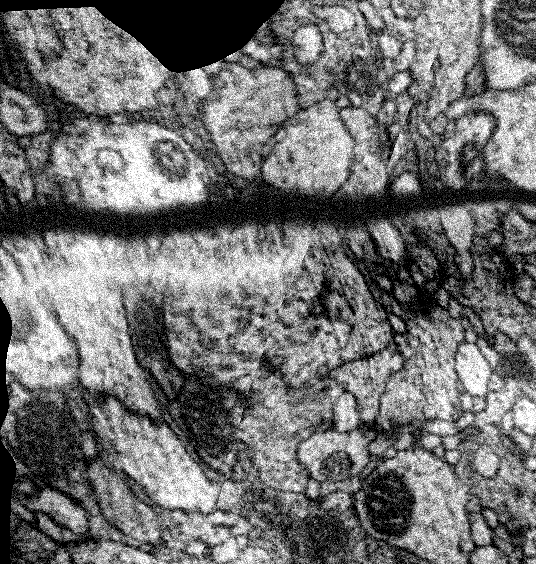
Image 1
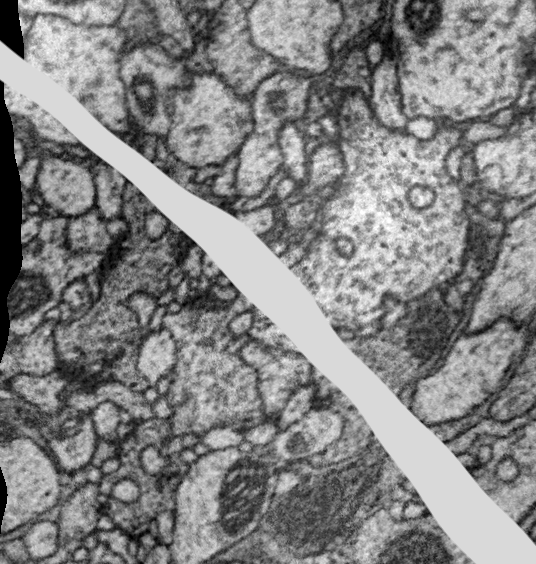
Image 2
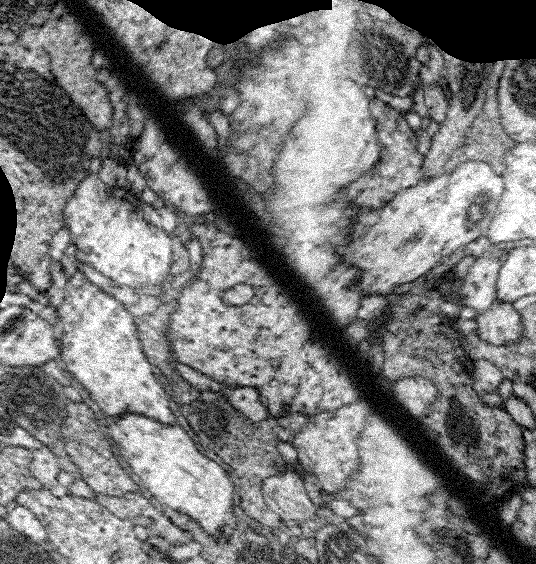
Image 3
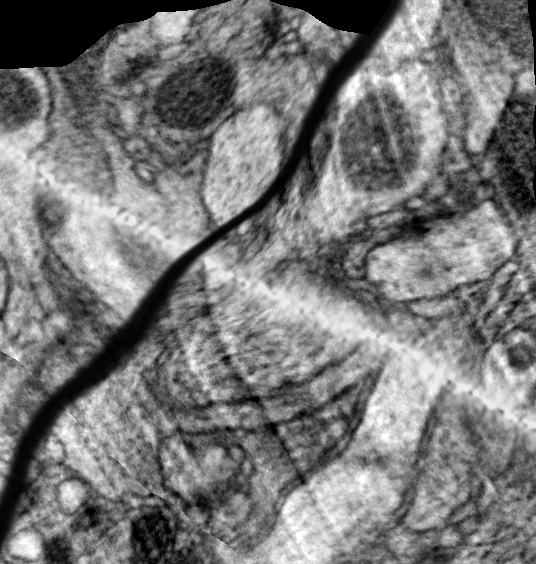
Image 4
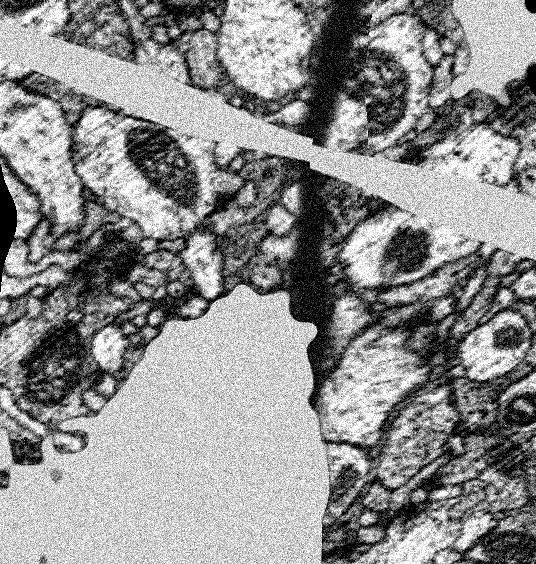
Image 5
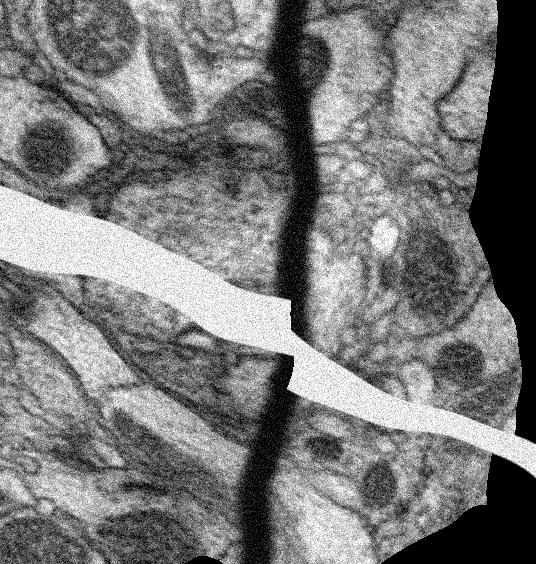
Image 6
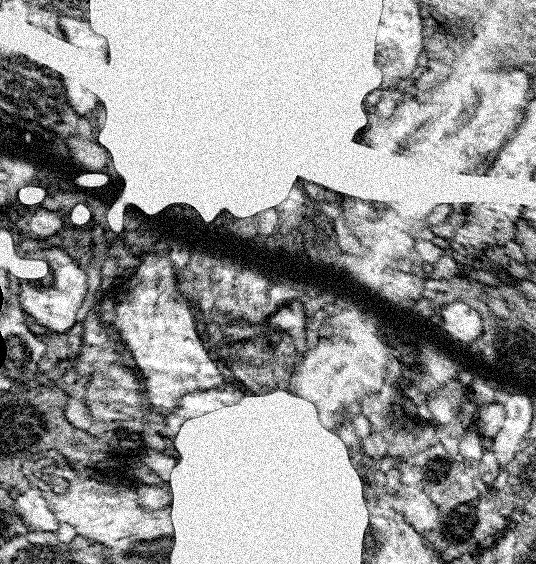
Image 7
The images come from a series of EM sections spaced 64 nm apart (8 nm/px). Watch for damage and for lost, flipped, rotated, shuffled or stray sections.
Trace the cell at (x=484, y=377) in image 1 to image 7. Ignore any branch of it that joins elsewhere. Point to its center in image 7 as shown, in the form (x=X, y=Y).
(x=462, y=322)

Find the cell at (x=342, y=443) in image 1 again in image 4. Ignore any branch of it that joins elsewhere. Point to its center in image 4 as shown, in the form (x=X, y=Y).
(x=231, y=512)

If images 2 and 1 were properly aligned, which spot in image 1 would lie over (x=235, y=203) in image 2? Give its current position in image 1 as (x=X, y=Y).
(x=411, y=229)

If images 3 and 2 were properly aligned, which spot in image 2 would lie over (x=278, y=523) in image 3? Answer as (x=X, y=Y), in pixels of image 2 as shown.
(x=319, y=459)

